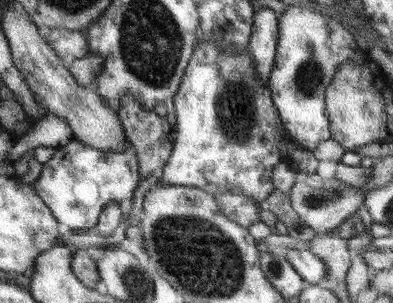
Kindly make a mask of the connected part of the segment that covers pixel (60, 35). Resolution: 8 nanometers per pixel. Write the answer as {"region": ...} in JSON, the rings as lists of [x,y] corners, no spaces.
{"region":[[[50,28],[48,34],[43,32],[43,36],[62,60],[68,62],[88,55],[87,33],[84,31]]]}

